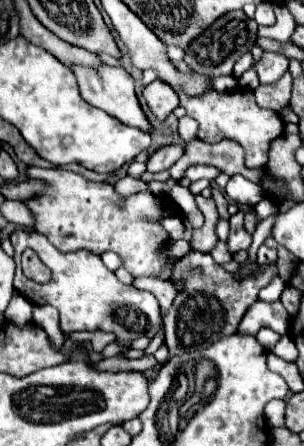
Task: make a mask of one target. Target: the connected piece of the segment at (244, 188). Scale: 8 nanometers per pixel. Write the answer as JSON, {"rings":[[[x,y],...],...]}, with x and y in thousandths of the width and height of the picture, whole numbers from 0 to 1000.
{"rings":[[[763,395],[757,408],[750,408],[750,417],[743,417],[743,435],[783,462],[809,462],[809,466],[836,466],[868,444],[862,417],[809,404],[803,395]]]}

